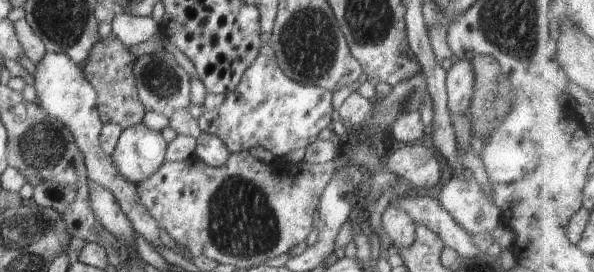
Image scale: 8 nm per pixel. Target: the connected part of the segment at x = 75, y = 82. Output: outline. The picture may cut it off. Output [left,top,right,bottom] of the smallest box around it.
[33,52,164,252]

